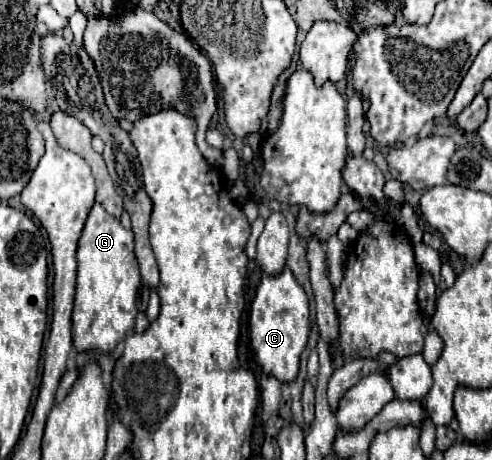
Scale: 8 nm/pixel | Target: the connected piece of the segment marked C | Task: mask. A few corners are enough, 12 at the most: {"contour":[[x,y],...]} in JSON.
{"contour":[[292,271],[264,277],[250,307],[262,373],[294,381],[308,297]]}

